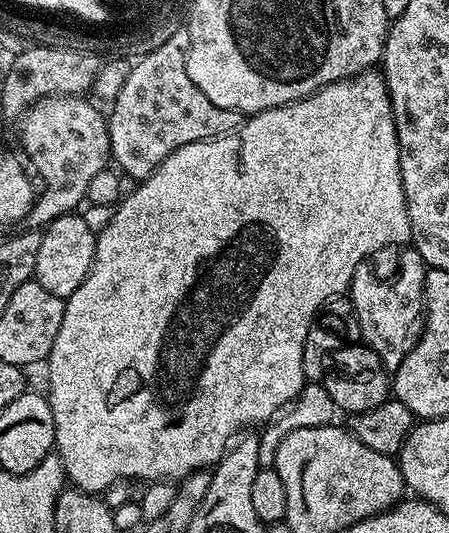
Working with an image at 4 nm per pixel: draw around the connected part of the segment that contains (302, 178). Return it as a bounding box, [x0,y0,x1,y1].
[46,69,412,495]

